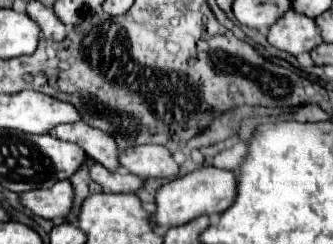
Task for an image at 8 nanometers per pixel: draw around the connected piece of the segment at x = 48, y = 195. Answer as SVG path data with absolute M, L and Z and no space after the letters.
M70 180L56 182L56 186L48 190L30 190L20 196L26 208L48 220L64 220L74 204L74 188Z

